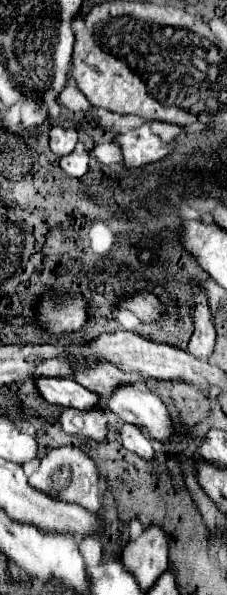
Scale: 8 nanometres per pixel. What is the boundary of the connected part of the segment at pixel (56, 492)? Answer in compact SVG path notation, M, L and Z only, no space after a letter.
M54 448L48 452L48 456L42 458L40 468L36 472L30 474L28 482L50 494L52 498L58 500L66 500L66 502L76 502L80 506L86 506L90 512L98 512L100 510L100 500L98 500L98 492L96 492L96 480L98 480L98 468L92 462L92 458L80 450L80 448Z

